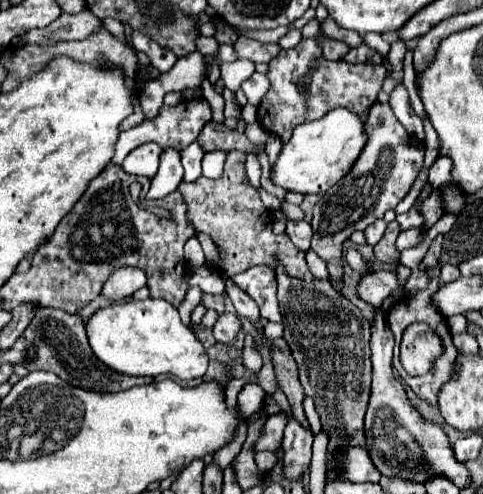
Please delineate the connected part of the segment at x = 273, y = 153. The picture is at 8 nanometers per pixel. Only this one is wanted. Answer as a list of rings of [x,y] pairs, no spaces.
[[[270,134],[270,137],[265,146],[265,151],[268,155],[269,163],[270,163],[271,167],[275,163],[275,161],[280,153],[281,148],[282,148],[281,139],[279,139],[279,137],[275,136],[273,134]]]

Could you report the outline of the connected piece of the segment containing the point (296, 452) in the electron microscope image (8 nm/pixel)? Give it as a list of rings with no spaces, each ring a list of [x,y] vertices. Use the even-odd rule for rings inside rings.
[[[277,389],[273,395],[285,415],[287,415],[287,427],[283,437],[283,449],[285,449],[285,477],[303,477],[311,463],[311,445],[313,445],[313,433],[299,425],[299,421],[291,415],[291,407],[285,394]]]

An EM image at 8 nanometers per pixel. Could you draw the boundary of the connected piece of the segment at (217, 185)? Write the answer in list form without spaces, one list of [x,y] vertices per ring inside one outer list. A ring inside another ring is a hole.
[[[231,151],[225,159],[225,169],[219,179],[199,177],[193,183],[181,183],[179,191],[189,207],[189,221],[197,231],[203,231],[213,239],[223,257],[221,269],[229,277],[253,265],[269,265],[273,271],[277,271],[277,265],[283,265],[289,277],[311,281],[313,275],[307,269],[303,251],[299,251],[285,233],[275,235],[271,231],[271,213],[261,203],[257,189],[245,181],[245,177],[245,153]]]

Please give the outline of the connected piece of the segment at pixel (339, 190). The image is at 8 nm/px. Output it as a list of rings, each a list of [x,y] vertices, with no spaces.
[[[375,103],[367,117],[369,141],[353,165],[337,185],[333,185],[313,207],[313,241],[311,249],[327,261],[331,283],[335,289],[341,287],[343,263],[341,263],[341,245],[357,229],[367,229],[377,219],[383,219],[385,211],[395,209],[397,203],[409,193],[413,181],[417,179],[423,165],[423,143],[413,139],[405,127],[397,121],[389,105]]]

